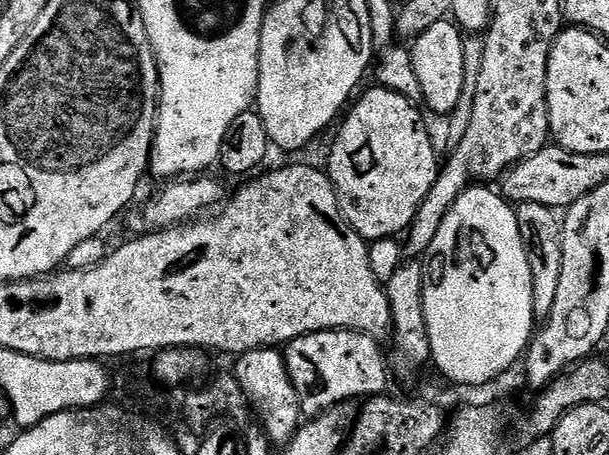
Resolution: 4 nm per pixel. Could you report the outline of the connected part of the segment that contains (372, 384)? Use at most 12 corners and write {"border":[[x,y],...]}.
{"border":[[364,332],[286,345],[304,417],[388,391],[389,360]]}

